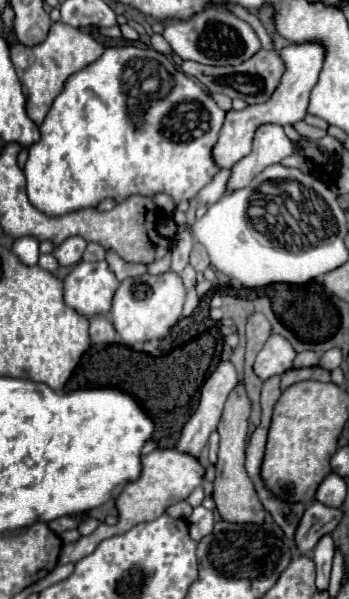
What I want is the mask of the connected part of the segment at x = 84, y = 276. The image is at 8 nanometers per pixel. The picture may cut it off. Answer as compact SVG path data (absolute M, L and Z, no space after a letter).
M80 261L64 279L64 303L84 317L106 315L112 307L112 297L118 289L118 279L108 269L106 261Z

